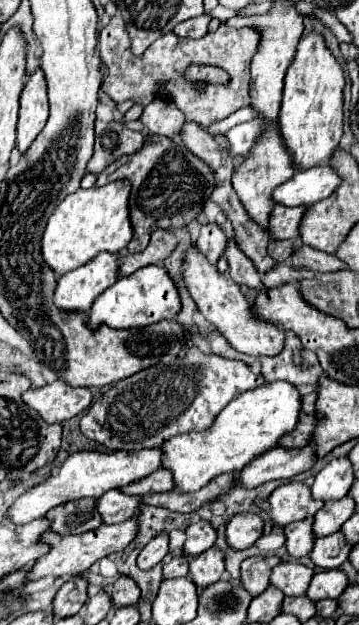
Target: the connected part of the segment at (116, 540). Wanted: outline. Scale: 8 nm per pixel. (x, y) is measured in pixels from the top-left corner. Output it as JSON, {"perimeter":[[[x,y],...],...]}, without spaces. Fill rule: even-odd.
{"perimeter":[[[132,519],[132,521],[124,521],[124,523],[118,523],[118,525],[100,525],[98,529],[94,531],[88,531],[88,533],[80,533],[80,535],[58,535],[54,531],[48,531],[42,535],[42,541],[50,543],[50,553],[46,553],[44,557],[40,557],[34,567],[32,567],[32,573],[28,575],[28,581],[36,581],[36,579],[42,579],[46,575],[54,575],[54,577],[72,577],[72,575],[78,575],[78,573],[84,573],[88,571],[88,567],[110,555],[110,553],[116,553],[116,551],[122,551],[130,545],[130,541],[138,535],[138,521]]]}

